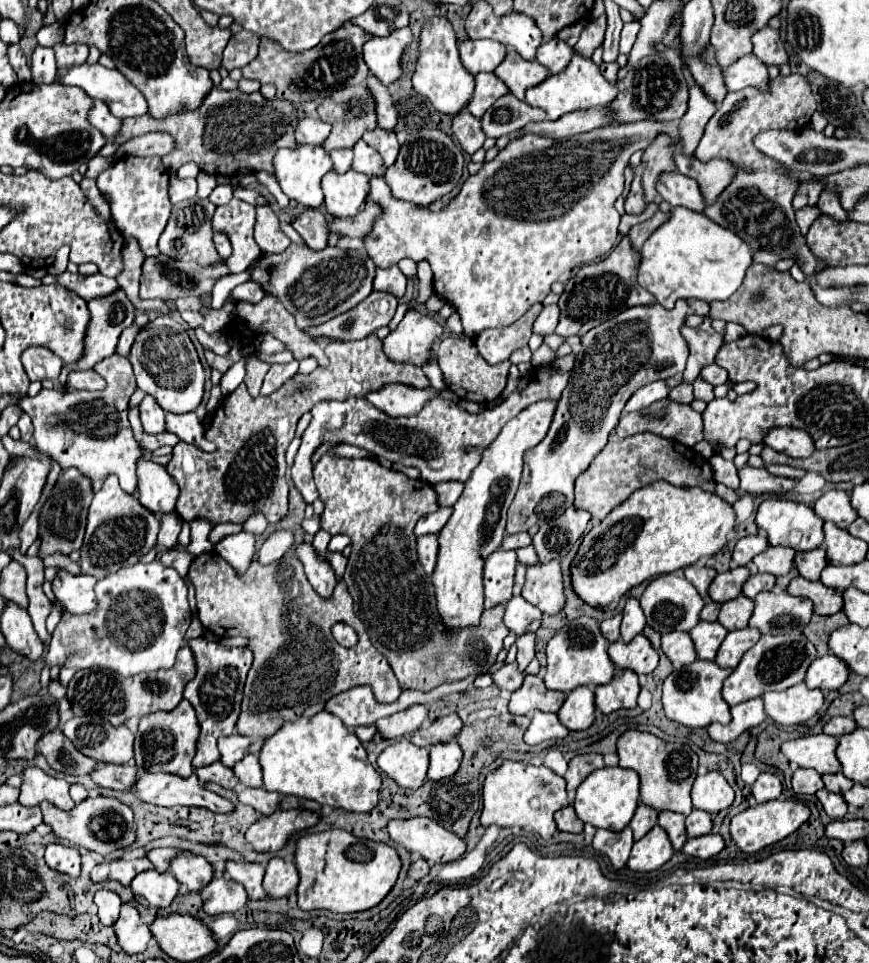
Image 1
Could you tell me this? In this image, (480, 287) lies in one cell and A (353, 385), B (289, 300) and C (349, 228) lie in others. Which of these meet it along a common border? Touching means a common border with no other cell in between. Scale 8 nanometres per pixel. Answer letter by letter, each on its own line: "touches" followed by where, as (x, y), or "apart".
A: apart
B: touches (370, 258)
C: touches (375, 218)

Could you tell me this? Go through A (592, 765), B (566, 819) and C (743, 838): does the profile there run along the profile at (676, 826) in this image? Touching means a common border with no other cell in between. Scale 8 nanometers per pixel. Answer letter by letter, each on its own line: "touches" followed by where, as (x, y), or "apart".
A: apart
B: apart
C: apart

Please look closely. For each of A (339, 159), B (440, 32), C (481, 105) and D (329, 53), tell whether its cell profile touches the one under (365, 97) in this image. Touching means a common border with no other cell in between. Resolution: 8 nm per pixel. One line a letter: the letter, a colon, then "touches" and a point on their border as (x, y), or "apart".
A: touches (340, 148)
B: apart
C: apart
D: touches (343, 88)

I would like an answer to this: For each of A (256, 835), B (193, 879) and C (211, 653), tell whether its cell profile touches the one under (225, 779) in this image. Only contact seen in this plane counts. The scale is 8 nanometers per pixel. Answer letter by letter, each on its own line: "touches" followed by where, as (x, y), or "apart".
A: apart
B: apart
C: touches (206, 765)

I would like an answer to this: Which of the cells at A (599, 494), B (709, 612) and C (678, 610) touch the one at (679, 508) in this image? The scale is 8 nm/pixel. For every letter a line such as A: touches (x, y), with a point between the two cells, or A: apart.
A: touches (655, 482)
B: apart
C: touches (661, 575)

